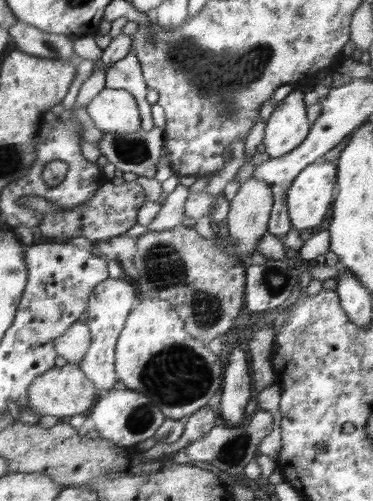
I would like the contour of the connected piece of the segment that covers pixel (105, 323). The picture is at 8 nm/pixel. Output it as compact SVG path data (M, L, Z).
M110 278L102 281L96 288L96 291L89 298L89 309L86 313L85 322L89 324L90 347L84 354L84 359L78 364L82 371L85 371L86 378L90 378L94 385L97 385L98 394L106 395L106 392L112 391L116 385L117 373L114 373L114 347L117 347L118 336L125 328L129 313L132 312L132 303L136 299L134 287L124 281L124 279Z

